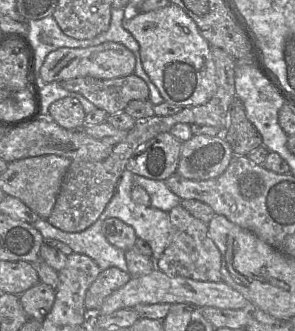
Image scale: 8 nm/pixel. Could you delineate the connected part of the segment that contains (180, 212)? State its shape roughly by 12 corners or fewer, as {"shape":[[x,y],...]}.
{"shape":[[182,206],[157,262],[171,277],[221,282],[208,225]]}

